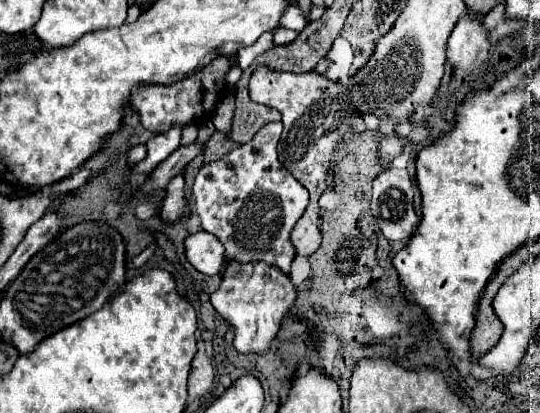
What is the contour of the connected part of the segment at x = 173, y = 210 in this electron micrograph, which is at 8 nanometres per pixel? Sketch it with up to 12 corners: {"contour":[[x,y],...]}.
{"contour":[[177,175],[167,185],[167,197],[161,207],[165,221],[181,217],[183,175]]}

